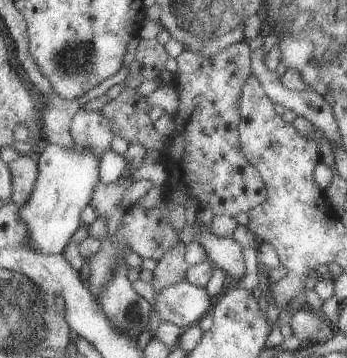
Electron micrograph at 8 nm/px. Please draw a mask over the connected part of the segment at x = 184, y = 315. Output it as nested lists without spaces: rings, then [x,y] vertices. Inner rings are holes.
[[[183,281],[158,293],[154,310],[162,322],[170,322],[187,329],[198,323],[203,315],[210,313],[215,300],[205,287]]]

